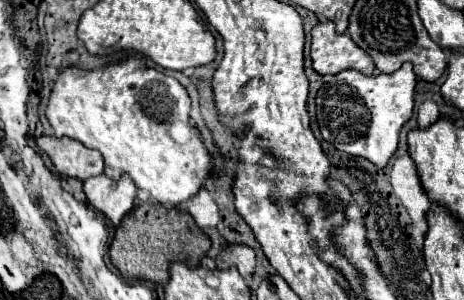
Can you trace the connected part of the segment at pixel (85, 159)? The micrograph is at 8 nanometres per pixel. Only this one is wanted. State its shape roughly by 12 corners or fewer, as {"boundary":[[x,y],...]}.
{"boundary":[[40,136],[60,174],[86,180],[104,172],[102,154],[78,140]]}

